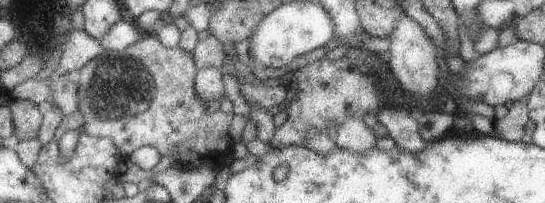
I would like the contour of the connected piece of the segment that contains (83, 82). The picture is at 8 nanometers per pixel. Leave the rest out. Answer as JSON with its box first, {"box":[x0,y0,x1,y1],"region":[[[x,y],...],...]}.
{"box":[75,34,235,171],"region":[[[155,34],[137,40],[125,50],[106,49],[75,73],[78,79],[77,104],[79,112],[83,114],[80,130],[85,134],[113,140],[125,158],[142,146],[153,146],[161,154],[162,165],[158,169],[163,171],[170,168],[213,168],[220,171],[225,166],[228,154],[233,152],[234,141],[229,136],[229,125],[235,114],[207,110],[207,104],[195,94],[194,78],[197,71],[192,54],[181,50],[179,46],[163,46]]]}

